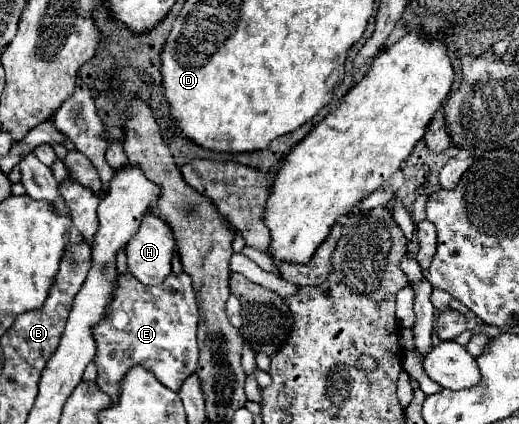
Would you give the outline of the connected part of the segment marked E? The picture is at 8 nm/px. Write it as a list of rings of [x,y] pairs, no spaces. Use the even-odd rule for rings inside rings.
[[[130,272],[118,274],[118,286],[114,288],[114,302],[110,302],[110,310],[106,310],[106,318],[94,326],[94,342],[96,342],[96,386],[106,392],[112,400],[118,398],[118,390],[126,370],[134,366],[146,366],[166,388],[178,392],[184,378],[194,374],[198,362],[198,344],[196,344],[196,324],[198,324],[198,306],[192,290],[190,278],[180,274],[170,274],[160,286],[144,286]]]

